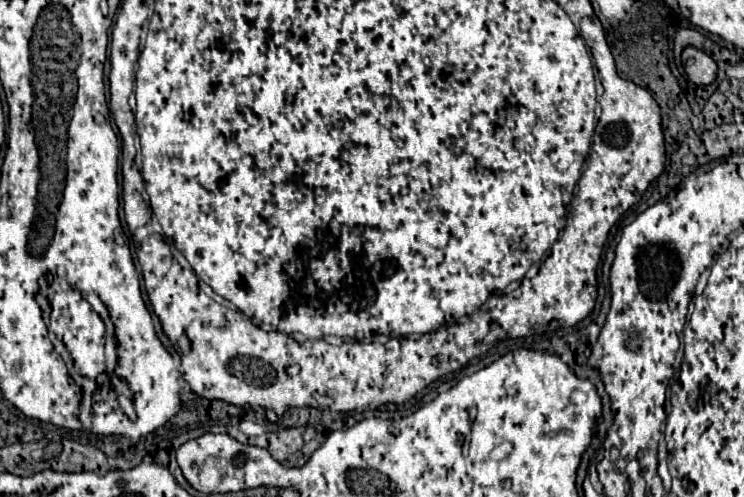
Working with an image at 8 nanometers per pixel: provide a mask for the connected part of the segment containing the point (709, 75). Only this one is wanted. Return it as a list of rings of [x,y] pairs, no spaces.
[[[689,46],[689,48],[683,50],[681,60],[683,60],[685,72],[687,72],[691,82],[707,86],[707,84],[711,84],[715,80],[717,64],[703,50],[697,50],[697,48]]]

